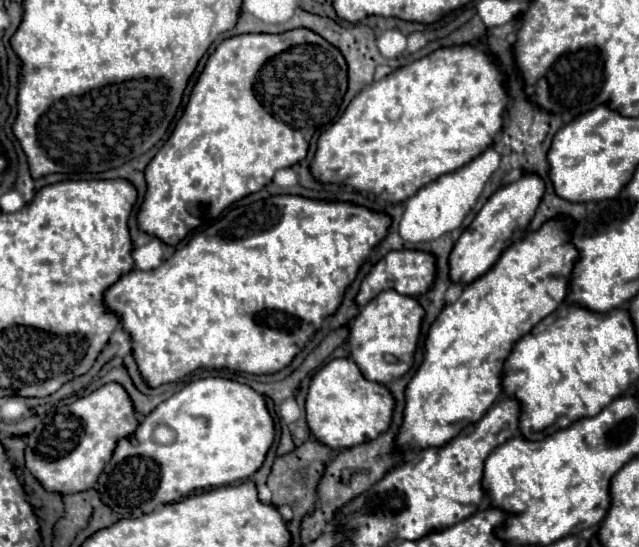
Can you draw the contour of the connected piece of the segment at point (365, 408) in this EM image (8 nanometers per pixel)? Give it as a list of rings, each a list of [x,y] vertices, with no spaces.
[[[336,358],[322,366],[310,380],[306,396],[306,422],[310,432],[330,448],[350,448],[382,434],[392,420],[394,400],[386,386],[366,380],[350,358]]]

